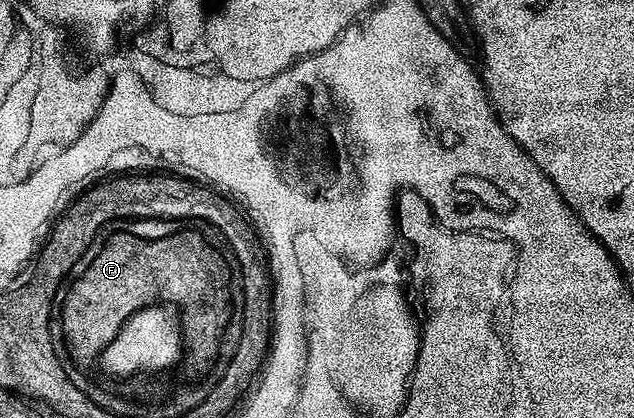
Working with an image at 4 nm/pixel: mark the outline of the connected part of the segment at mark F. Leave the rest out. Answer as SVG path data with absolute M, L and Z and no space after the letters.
M139 221L139 225L113 225L112 229L103 232L103 237L95 241L91 253L87 253L83 265L79 265L79 270L75 276L75 281L71 284L71 293L67 293L67 305L63 305L63 317L61 319L62 329L67 329L67 365L71 365L73 381L86 381L94 379L101 369L107 369L107 373L131 373L131 369L159 369L159 365L167 365L167 361L175 361L179 357L179 337L175 337L175 329L159 329L159 333L151 333L147 325L139 325L139 317L131 317L143 301L155 301L155 297L163 297L163 301L179 301L179 305L195 305L195 341L197 345L207 344L209 347L215 345L215 354L219 359L227 358L227 353L231 353L231 348L235 346L235 337L239 337L239 285L231 285L235 281L235 261L227 261L227 249L223 249L223 261L219 261L219 253L215 253L215 237L211 237L211 229L207 225L163 225L163 221Z

